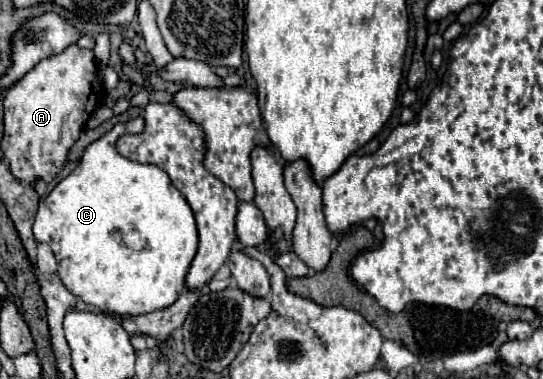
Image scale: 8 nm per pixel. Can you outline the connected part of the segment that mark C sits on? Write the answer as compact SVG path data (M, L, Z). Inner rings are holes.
M138 116L134 120L128 120L126 124L116 124L108 134L104 134L100 140L92 142L84 150L84 154L80 158L80 164L62 182L56 184L56 188L48 194L48 198L44 198L40 202L40 208L38 208L36 220L34 220L34 236L36 236L38 242L48 242L50 244L50 248L52 248L56 260L58 260L58 276L64 282L64 286L70 292L74 292L76 298L84 300L88 306L96 306L104 314L112 314L112 316L140 316L140 314L150 314L150 312L156 312L156 310L166 310L168 306L172 306L186 288L186 274L190 270L190 264L192 264L192 260L196 256L196 248L198 248L198 234L196 234L194 214L192 214L188 202L184 200L184 196L170 182L168 174L164 170L160 170L158 166L128 162L128 158L120 156L118 150L110 144L110 142L116 142L122 134L136 134L136 132L142 132L142 128L144 128L144 118Z

